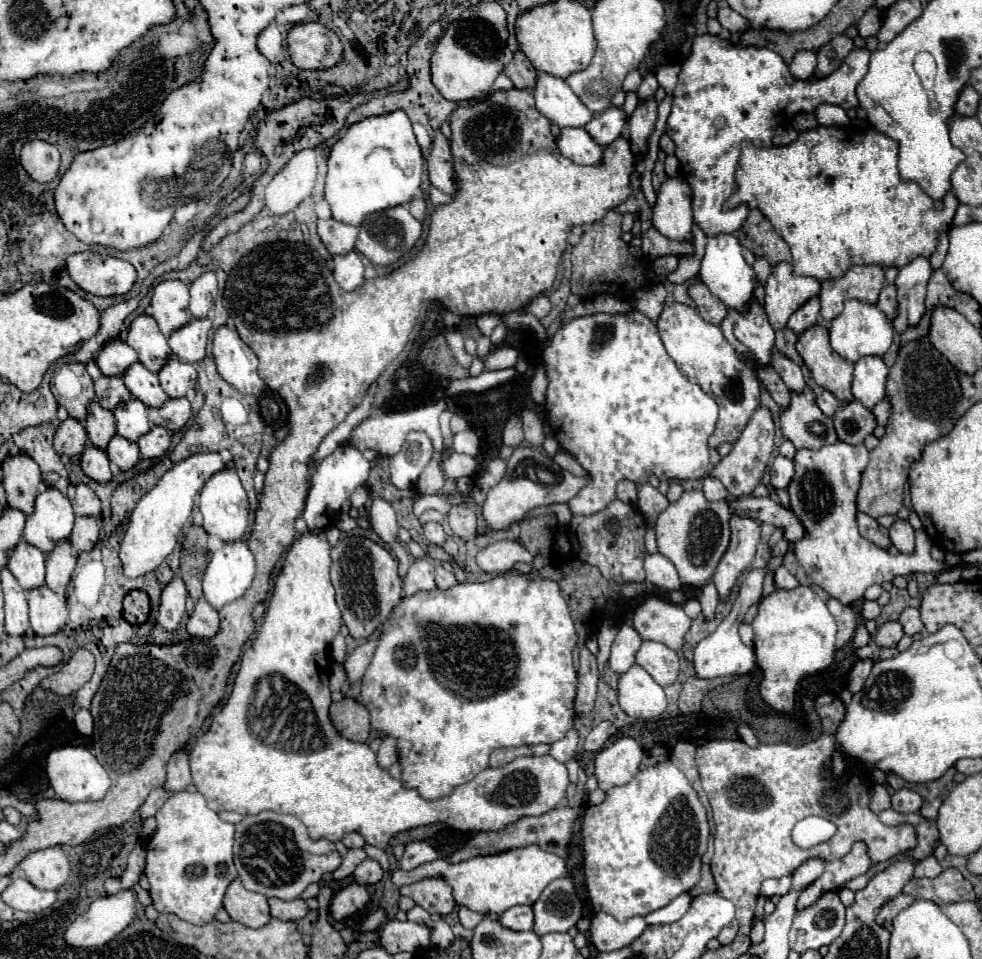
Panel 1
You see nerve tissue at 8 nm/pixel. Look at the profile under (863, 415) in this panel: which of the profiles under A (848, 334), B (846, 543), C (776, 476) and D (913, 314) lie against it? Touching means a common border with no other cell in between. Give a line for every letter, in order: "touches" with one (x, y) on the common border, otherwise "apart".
A: apart
B: touches (850, 443)
C: apart
D: apart

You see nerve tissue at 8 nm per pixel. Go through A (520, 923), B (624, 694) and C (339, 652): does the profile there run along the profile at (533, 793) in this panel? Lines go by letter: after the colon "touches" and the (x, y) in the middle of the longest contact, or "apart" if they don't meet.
A: apart
B: apart
C: touches (329, 646)

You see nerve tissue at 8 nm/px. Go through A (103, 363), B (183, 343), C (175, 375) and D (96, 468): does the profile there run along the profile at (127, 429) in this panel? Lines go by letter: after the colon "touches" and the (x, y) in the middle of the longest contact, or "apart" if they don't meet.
A: apart
B: apart
C: apart
D: apart

